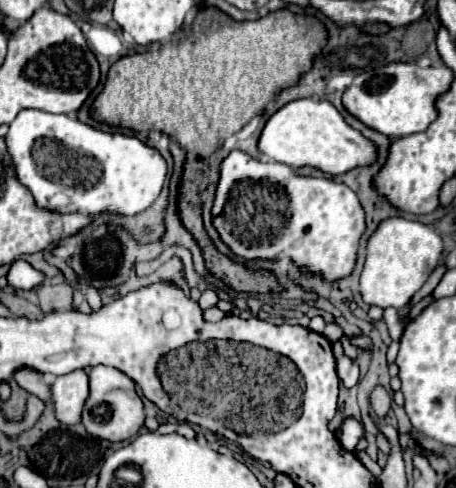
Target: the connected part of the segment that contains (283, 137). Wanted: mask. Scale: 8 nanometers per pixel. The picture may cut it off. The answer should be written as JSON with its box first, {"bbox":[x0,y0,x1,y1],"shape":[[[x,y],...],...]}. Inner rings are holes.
{"bbox":[257,98,375,174],"shape":[[[299,98],[279,108],[267,120],[257,146],[259,152],[267,154],[275,162],[283,162],[295,168],[313,166],[329,174],[341,174],[375,160],[373,142],[367,142],[357,130],[353,130],[331,102],[313,98]]]}

